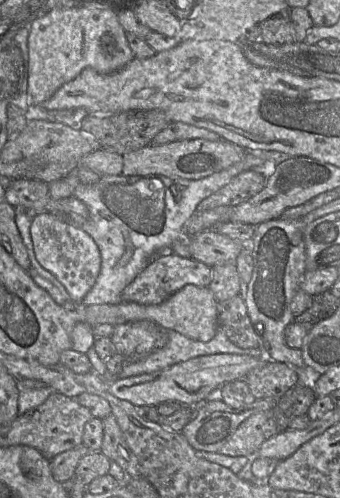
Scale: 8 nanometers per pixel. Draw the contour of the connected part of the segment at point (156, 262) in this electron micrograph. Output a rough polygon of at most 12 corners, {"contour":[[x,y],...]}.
{"contour":[[164,249],[123,290],[158,305],[186,285],[209,287],[213,268]]}

